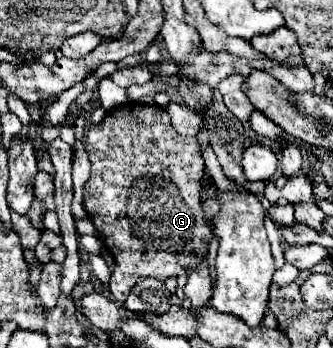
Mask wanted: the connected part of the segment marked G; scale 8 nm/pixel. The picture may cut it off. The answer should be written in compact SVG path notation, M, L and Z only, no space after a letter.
M125 103L107 111L103 121L89 129L85 151L91 161L91 177L83 189L83 205L95 225L97 237L115 261L115 273L109 283L113 299L125 303L139 279L153 277L165 281L193 267L191 259L195 259L195 251L203 255L203 247L209 247L209 239L213 237L213 233L203 227L203 211L199 207L199 179L203 179L205 165L197 139L179 135L163 107Z

